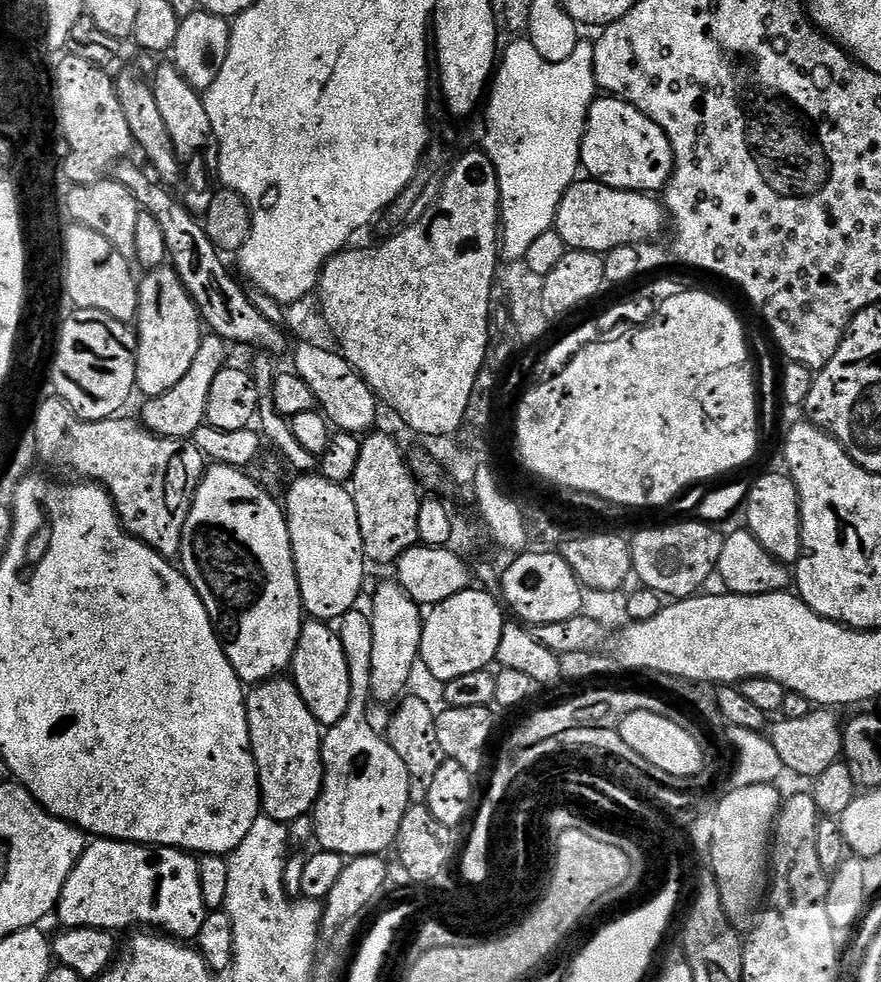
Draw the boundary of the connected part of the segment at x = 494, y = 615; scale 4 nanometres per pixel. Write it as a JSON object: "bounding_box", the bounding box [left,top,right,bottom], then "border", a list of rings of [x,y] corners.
{"bounding_box":[420,586,506,682],"border":[[[473,586],[462,594],[454,594],[454,598],[446,598],[446,602],[431,605],[432,613],[424,616],[420,658],[434,677],[447,682],[493,667],[498,644],[502,642],[506,612],[501,601],[492,595],[491,591]]]}

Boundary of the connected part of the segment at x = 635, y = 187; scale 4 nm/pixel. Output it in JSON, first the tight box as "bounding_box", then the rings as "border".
{"bounding_box":[580,96,675,194],"border":[[[615,96],[593,100],[580,147],[581,169],[591,179],[614,190],[660,194],[670,182],[675,165],[674,150],[662,126],[646,118],[633,104]]]}

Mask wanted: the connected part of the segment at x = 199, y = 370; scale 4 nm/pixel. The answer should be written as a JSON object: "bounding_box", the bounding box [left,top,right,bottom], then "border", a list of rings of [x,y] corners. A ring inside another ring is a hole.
{"bounding_box":[138,333,261,470],"border":[[[215,333],[203,335],[200,339],[199,350],[194,356],[194,362],[190,370],[186,370],[186,378],[182,378],[182,382],[178,382],[174,390],[166,390],[166,394],[147,397],[143,401],[145,404],[140,408],[138,419],[141,425],[155,436],[165,436],[175,440],[194,437],[198,450],[209,461],[220,466],[242,470],[254,464],[261,455],[261,433],[250,426],[236,431],[222,431],[205,426],[206,398],[210,398],[210,385],[213,384],[214,378],[218,378],[218,372],[226,366],[226,348],[226,342]]]}

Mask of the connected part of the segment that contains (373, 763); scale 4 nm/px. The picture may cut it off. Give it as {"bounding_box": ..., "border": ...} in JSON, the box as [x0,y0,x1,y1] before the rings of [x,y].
{"bounding_box":[314,608,411,858],"border":[[[355,608],[348,611],[338,622],[338,631],[346,653],[347,666],[350,669],[351,698],[342,722],[331,725],[323,733],[324,749],[324,785],[320,791],[320,801],[314,809],[315,843],[323,851],[336,852],[345,858],[358,856],[380,856],[396,843],[396,835],[402,818],[410,805],[411,776],[406,763],[386,742],[383,735],[372,736],[376,730],[370,722],[368,706],[372,703],[372,668],[373,668],[373,624],[371,615]]]}

